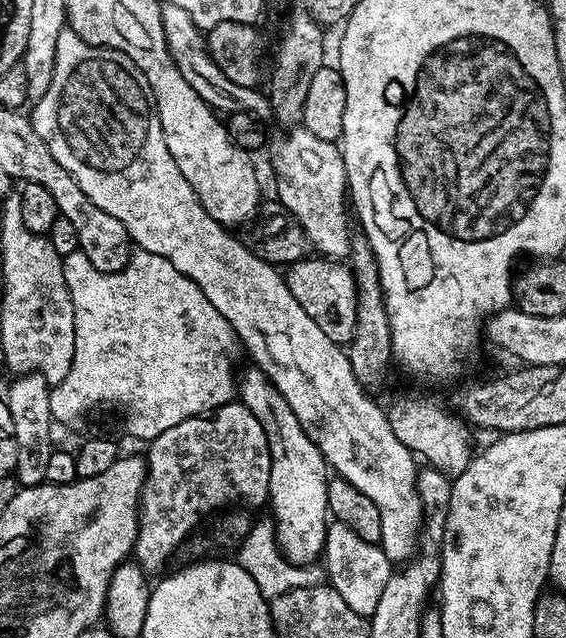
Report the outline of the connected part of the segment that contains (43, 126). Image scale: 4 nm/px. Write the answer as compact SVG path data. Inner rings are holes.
M66 28L58 36L58 48L54 48L54 76L50 79L50 88L46 88L41 98L35 99L33 106L36 107L30 110L32 127L42 140L46 140L50 156L54 156L54 160L58 160L58 164L74 176L78 188L82 188L82 192L86 192L86 196L102 208L102 212L110 212L114 220L122 220L128 237L139 249L170 260L182 276L198 284L206 300L210 300L210 304L214 304L214 308L218 308L220 315L228 321L239 345L248 349L251 361L272 381L274 388L282 392L286 404L294 408L300 427L319 445L327 465L354 484L358 492L374 500L382 515L382 536L378 545L362 540L362 536L350 532L346 524L332 520L328 523L322 555L327 581L336 589L338 596L342 596L342 600L346 600L346 604L350 604L350 608L364 619L371 619L374 608L378 608L382 588L386 588L386 580L390 580L394 573L393 567L380 566L384 562L380 550L395 564L407 562L417 553L424 525L424 509L416 487L417 459L408 451L406 444L394 436L385 407L376 406L375 400L368 395L371 393L358 384L345 347L332 342L330 336L326 336L326 332L322 332L322 328L306 316L302 304L294 300L285 275L273 263L254 256L241 239L239 242L232 235L235 233L215 222L206 208L202 208L194 188L190 188L190 180L182 176L178 164L174 164L174 156L170 156L170 148L166 148L148 81L134 60L117 50L91 46L82 40L82 36Z

